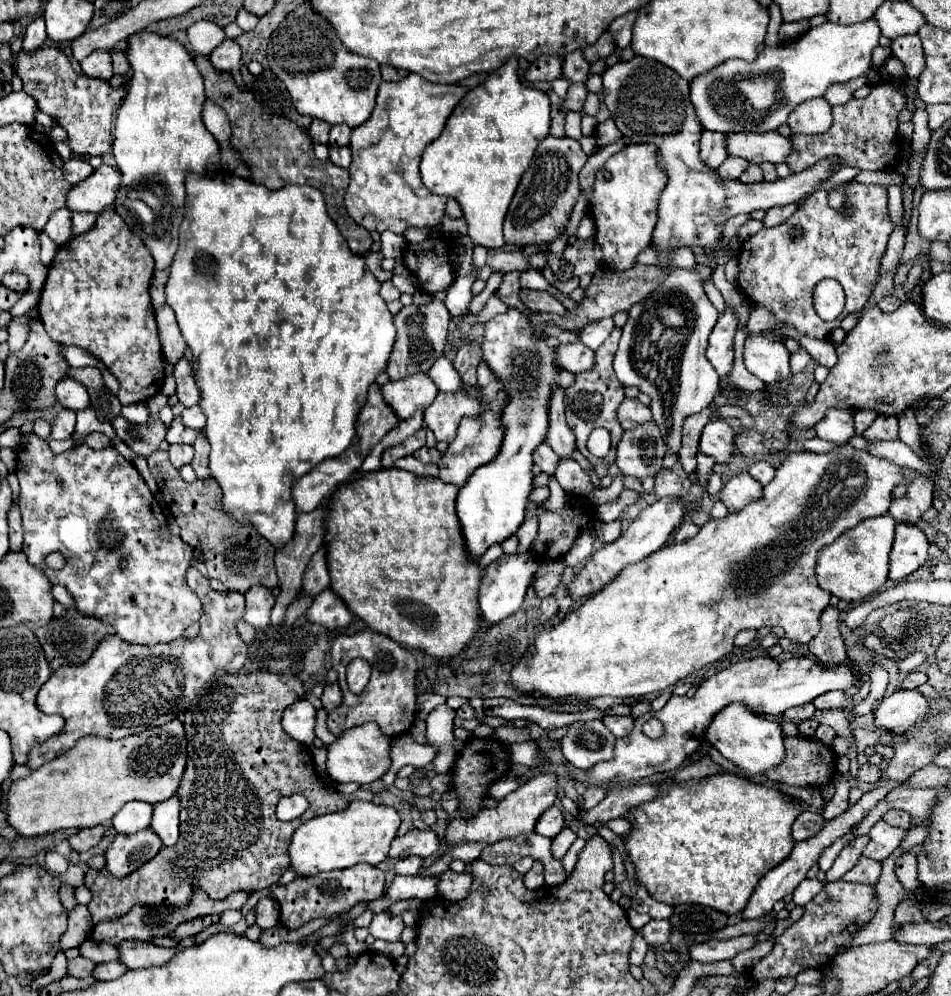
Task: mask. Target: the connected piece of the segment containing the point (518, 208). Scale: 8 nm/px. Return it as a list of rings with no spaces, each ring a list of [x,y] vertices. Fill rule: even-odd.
[[[548,136],[536,148],[536,154],[522,174],[520,184],[510,202],[506,220],[504,220],[504,240],[506,244],[528,246],[552,242],[558,234],[562,234],[570,222],[572,208],[580,196],[578,188],[578,172],[586,162],[586,154],[580,148],[578,140],[572,138],[554,138]]]

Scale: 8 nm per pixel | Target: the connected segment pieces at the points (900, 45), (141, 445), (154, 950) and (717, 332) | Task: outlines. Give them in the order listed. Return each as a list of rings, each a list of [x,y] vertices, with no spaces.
[[[906,34],[906,36],[894,38],[890,48],[894,56],[904,62],[908,78],[918,78],[920,72],[924,70],[924,54],[922,54],[922,44],[918,34]]]
[[[116,416],[112,426],[114,426],[116,436],[126,446],[130,446],[138,456],[144,456],[144,458],[148,458],[152,452],[160,448],[160,442],[166,438],[166,430],[168,430],[158,418],[142,426],[136,426],[128,422],[124,416]]]
[[[128,940],[118,944],[120,948],[120,960],[128,968],[150,968],[150,966],[162,966],[172,960],[176,954],[174,948],[158,948],[152,942],[140,942],[140,940]]]
[[[728,308],[716,322],[710,340],[708,340],[708,350],[706,356],[710,360],[710,364],[716,368],[718,376],[720,376],[720,394],[728,400],[734,398],[744,398],[746,394],[736,388],[734,384],[730,384],[730,372],[734,366],[734,334],[738,330],[738,316],[732,308]]]

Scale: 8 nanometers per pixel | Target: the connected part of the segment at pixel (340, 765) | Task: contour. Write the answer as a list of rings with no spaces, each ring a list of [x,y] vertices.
[[[362,724],[360,728],[352,728],[346,734],[340,734],[340,738],[328,746],[326,770],[328,776],[338,784],[342,782],[370,784],[382,778],[388,772],[388,768],[390,768],[390,740],[376,732],[376,724]]]

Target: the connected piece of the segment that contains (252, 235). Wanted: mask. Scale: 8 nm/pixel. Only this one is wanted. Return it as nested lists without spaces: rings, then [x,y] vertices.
[[[188,172],[186,208],[184,208],[184,220],[180,224],[180,246],[170,264],[166,302],[174,310],[180,332],[194,354],[194,378],[200,388],[200,408],[208,416],[204,432],[212,446],[210,470],[212,476],[218,480],[218,484],[224,482],[228,476],[228,464],[226,462],[220,464],[218,460],[222,460],[226,452],[232,452],[234,456],[234,494],[224,494],[222,498],[224,510],[236,520],[248,518],[252,526],[258,528],[258,532],[274,546],[284,546],[294,534],[296,504],[290,494],[292,480],[310,472],[324,458],[338,456],[350,446],[354,438],[356,416],[360,412],[360,404],[364,402],[366,390],[376,380],[376,376],[384,372],[388,364],[388,356],[396,340],[396,328],[392,324],[392,314],[388,312],[386,302],[378,292],[380,292],[380,282],[366,268],[364,258],[348,248],[348,242],[344,240],[344,236],[340,234],[340,230],[326,212],[326,204],[320,190],[316,190],[316,198],[308,198],[304,186],[284,186],[280,190],[268,190],[266,186],[252,184],[228,172],[216,172],[212,176],[198,176]]]

